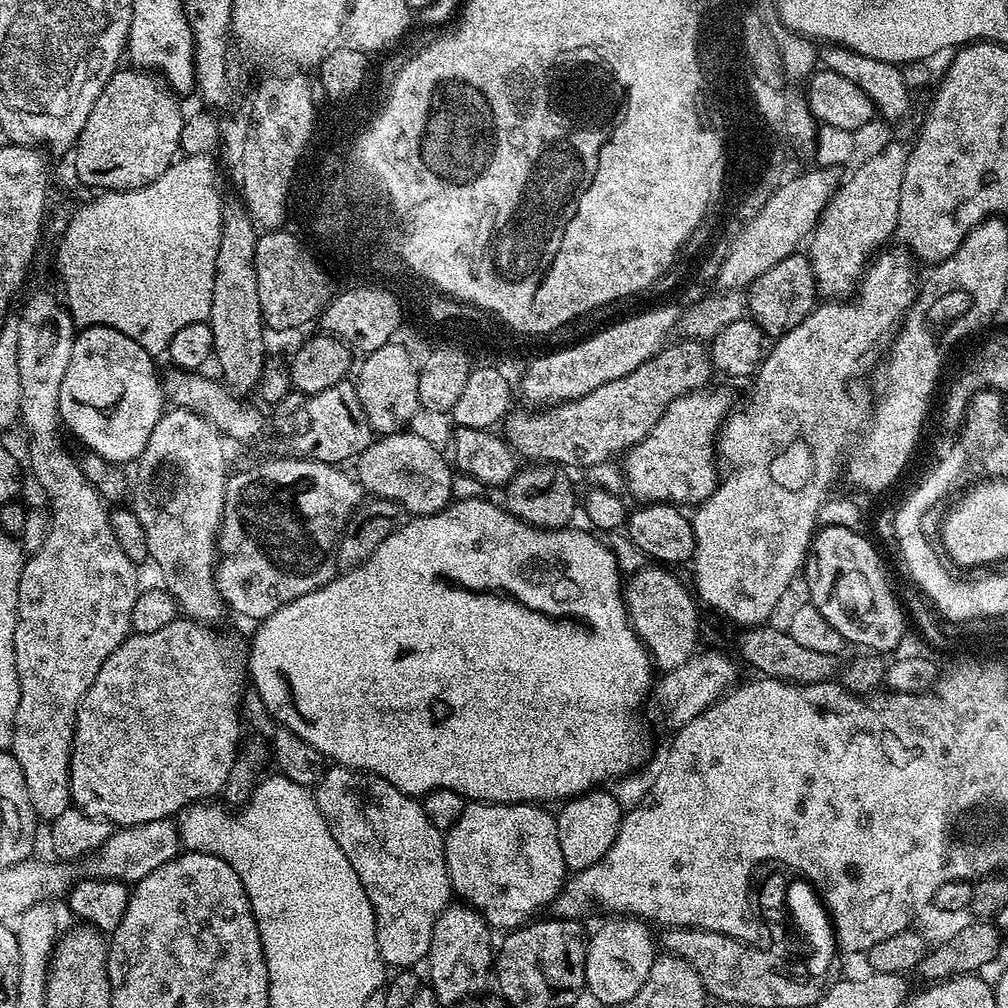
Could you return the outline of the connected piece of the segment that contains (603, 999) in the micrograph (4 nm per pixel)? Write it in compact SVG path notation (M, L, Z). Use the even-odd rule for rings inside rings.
M612 918L596 933L591 933L586 950L584 983L587 995L596 996L600 1004L623 1006L642 990L658 955L658 944L652 941L649 925L640 918ZM632 919L632 920L628 920Z

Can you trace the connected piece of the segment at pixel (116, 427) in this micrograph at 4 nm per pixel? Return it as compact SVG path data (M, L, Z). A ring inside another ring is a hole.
M94 324L77 331L58 406L63 427L69 428L89 453L119 466L139 461L154 426L166 411L162 376L156 373L152 360L153 353L110 326Z

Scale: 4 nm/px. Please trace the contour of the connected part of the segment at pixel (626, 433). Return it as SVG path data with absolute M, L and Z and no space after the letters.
M684 338L681 341L681 344L669 343L658 355L642 362L632 373L606 382L576 400L556 403L543 410L532 410L536 412L511 413L502 424L504 440L521 457L532 456L528 458L539 458L541 461L551 462L568 470L592 468L595 464L606 463L611 456L619 457L651 434L652 427L656 425L658 418L662 418L670 402L674 402L679 396L685 396L687 392L701 391L707 385L704 383L714 376L709 349L699 340Z

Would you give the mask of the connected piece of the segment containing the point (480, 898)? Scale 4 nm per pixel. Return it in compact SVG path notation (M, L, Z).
M472 802L465 807L461 817L454 822L452 828L449 829L444 836L446 870L448 871L450 882L452 883L453 893L455 893L463 903L483 913L484 919L487 920L492 930L498 930L498 928L504 928L503 930L515 930L521 927L521 925L529 919L527 916L530 915L531 912L538 911L539 908L544 907L546 904L551 905L556 897L560 895L560 890L566 883L566 869L564 866L564 859L562 858L562 846L558 846L558 826L556 825L556 817L551 811L548 813L544 808L547 807L541 806L536 802L521 802L519 804Z

